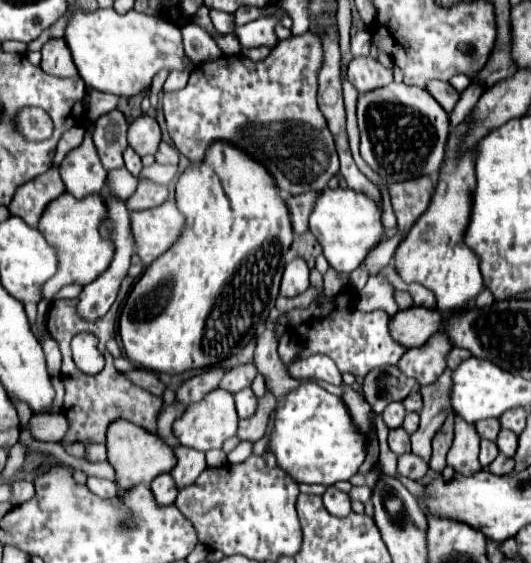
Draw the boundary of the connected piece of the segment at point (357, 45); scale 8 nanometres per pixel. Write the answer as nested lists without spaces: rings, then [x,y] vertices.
[[[358,29],[358,31],[352,35],[352,41],[350,41],[352,55],[354,55],[354,57],[368,55],[368,53],[370,53],[370,41],[372,41],[370,31],[368,31],[368,29]]]

